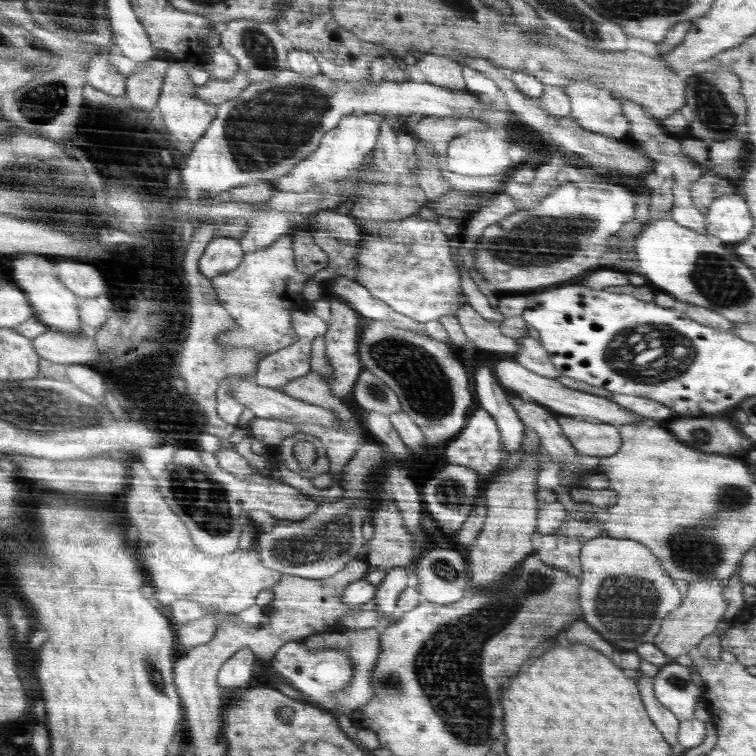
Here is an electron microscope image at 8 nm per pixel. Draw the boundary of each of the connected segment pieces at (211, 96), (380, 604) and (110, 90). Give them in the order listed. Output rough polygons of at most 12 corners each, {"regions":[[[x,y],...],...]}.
{"regions":[[[238,69],[227,79],[197,85],[202,102],[219,105],[236,98],[251,83]],[[389,568],[374,595],[375,612],[389,616],[412,585],[407,568]],[[98,49],[85,75],[113,97],[125,94],[125,77],[107,50]]]}

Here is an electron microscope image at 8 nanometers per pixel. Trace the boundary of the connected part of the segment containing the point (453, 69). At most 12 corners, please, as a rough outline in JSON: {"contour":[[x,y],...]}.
{"contour":[[422,53],[415,65],[430,84],[466,90],[462,64]]}

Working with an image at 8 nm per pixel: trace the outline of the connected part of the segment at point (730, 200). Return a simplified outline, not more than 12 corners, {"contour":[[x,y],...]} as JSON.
{"contour":[[742,192],[713,200],[706,235],[747,240],[752,215]]}

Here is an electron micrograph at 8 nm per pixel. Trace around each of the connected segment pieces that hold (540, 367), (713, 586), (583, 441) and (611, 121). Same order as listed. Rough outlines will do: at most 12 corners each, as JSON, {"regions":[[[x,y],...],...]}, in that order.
{"regions":[[[532,337],[517,339],[515,361],[541,376],[562,376]],[[727,582],[689,583],[654,644],[671,662],[716,631]],[[556,419],[580,454],[609,457],[624,442],[617,425]],[[582,78],[563,85],[582,128],[630,140],[616,96]]]}

